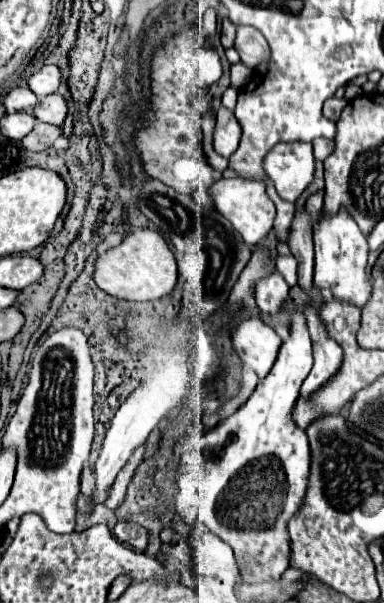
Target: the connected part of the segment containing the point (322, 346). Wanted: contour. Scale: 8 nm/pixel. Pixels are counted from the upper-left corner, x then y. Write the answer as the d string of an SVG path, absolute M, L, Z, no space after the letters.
M307 302L303 308L309 326L309 336L313 342L313 368L301 386L301 396L305 398L311 392L315 392L319 386L323 386L339 370L343 360L341 346L335 344L335 340L329 340L329 334L323 328L323 320L319 318L319 312L311 304L313 302Z

